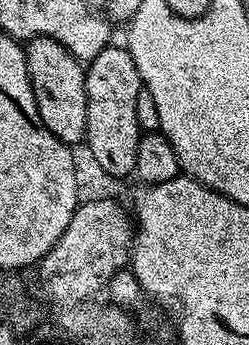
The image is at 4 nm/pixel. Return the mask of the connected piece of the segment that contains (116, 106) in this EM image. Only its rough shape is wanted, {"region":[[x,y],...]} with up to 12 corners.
{"region":[[127,46],[86,67],[86,148],[135,172],[142,84]]}

